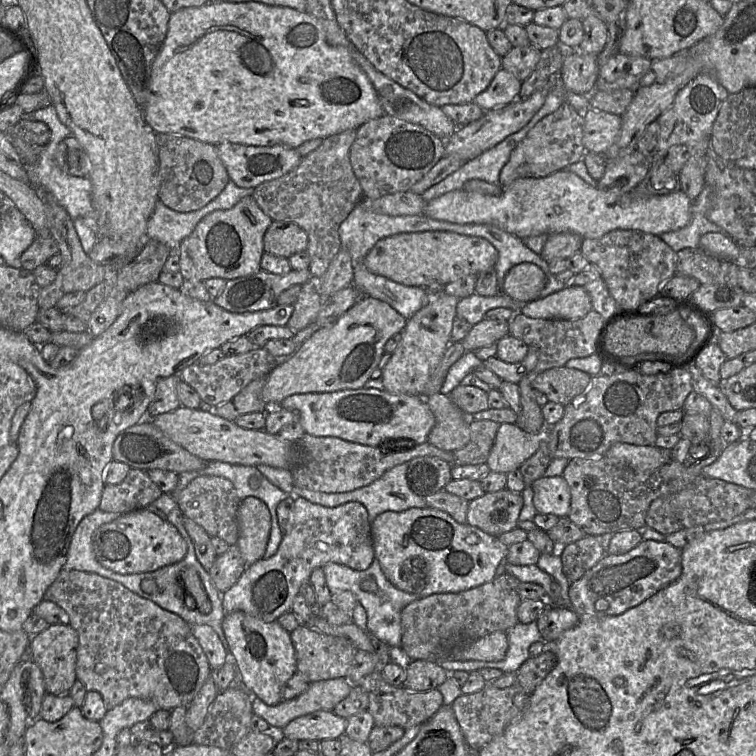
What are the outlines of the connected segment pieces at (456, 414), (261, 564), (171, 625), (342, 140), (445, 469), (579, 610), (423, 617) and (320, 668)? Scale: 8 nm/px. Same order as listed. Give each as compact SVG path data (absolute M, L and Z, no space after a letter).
M439 392L424 399L435 417L427 442L445 451L463 448L470 440L470 417L448 395Z
M305 498L294 499L293 524L282 541L276 554L268 559L261 559L246 567L238 581L222 593L222 605L226 613L240 611L265 622L277 621L284 613L291 611L295 596L302 592L309 583L312 571L333 562L354 570L366 570L375 559L371 537L371 523L366 508L359 502L348 502L337 507L324 507Z
M62 568L58 577L46 590L44 599L54 602L68 614L70 618L69 625L76 630L79 639L76 661L76 678L84 684L87 691L96 691L100 693L107 710L113 709L117 705L121 704L124 700L131 697L148 700L156 705L157 710L164 709L171 711L179 706L188 707L206 680L213 673L213 670L199 641L192 633L191 626L183 618L161 608L150 600L140 597L114 580L105 578L96 573L79 570L65 570Z
M347 130L323 139L320 146L303 157L295 169L277 179L260 184L252 192L258 206L273 221L296 223L307 233L309 270L312 280L316 283L341 250L340 224L364 198L349 159L356 130Z
M417 457L407 463L407 482L415 494L427 497L452 480L451 469L449 463L438 457Z
M643 540L624 554L606 554L580 579L570 583L572 610L581 616L615 616L635 607L676 581L682 573L682 551L671 544Z
M505 572L487 583L462 592L436 593L411 602L401 611L401 648L406 658L434 660L439 658L444 642L453 637L471 642L495 631L507 632L519 622L519 584L520 580Z
M301 624L290 633L296 652L297 672L310 683L327 679L346 678L349 667L358 649L347 638L321 633Z

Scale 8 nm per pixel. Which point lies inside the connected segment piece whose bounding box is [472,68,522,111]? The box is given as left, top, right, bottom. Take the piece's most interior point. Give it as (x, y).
(504, 89)

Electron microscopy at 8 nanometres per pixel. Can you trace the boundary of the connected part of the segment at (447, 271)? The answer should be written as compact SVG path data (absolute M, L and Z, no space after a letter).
M424 231L401 233L379 240L364 259L366 268L374 274L384 276L392 281L412 287L421 287L430 292L431 297L444 294L442 289L467 275L478 274L495 266L498 251L486 239L477 236L460 235L446 231Z

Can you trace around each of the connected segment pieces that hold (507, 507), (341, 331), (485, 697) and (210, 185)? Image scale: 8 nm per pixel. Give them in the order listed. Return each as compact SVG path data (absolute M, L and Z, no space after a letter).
M508 489L487 492L469 502L467 524L498 537L518 526L523 507L521 493Z
M361 295L358 301L335 323L315 331L301 344L296 352L284 362L276 360L276 365L267 376L262 389L262 398L270 407L278 407L287 397L294 394L325 393L346 389L360 389L370 379L385 354L386 342L395 334L402 332L407 319L386 302L367 295Z
M517 682L505 689L498 689L490 684L475 693L461 694L451 704L464 738L473 749L479 751L495 737L501 735L512 722L518 720L528 709L531 694Z
M158 133L156 143L161 180L159 199L171 210L181 213L197 211L215 199L230 181L216 145L184 136Z

